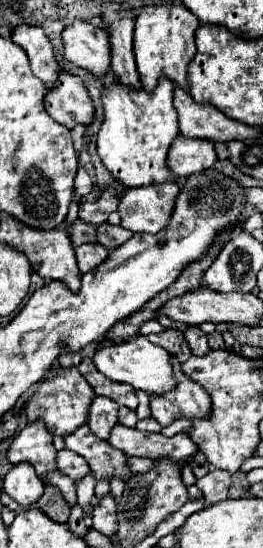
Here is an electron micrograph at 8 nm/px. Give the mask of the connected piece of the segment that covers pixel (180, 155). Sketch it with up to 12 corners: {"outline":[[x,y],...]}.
{"outline":[[177,135],[167,167],[177,177],[213,167],[213,143]]}

